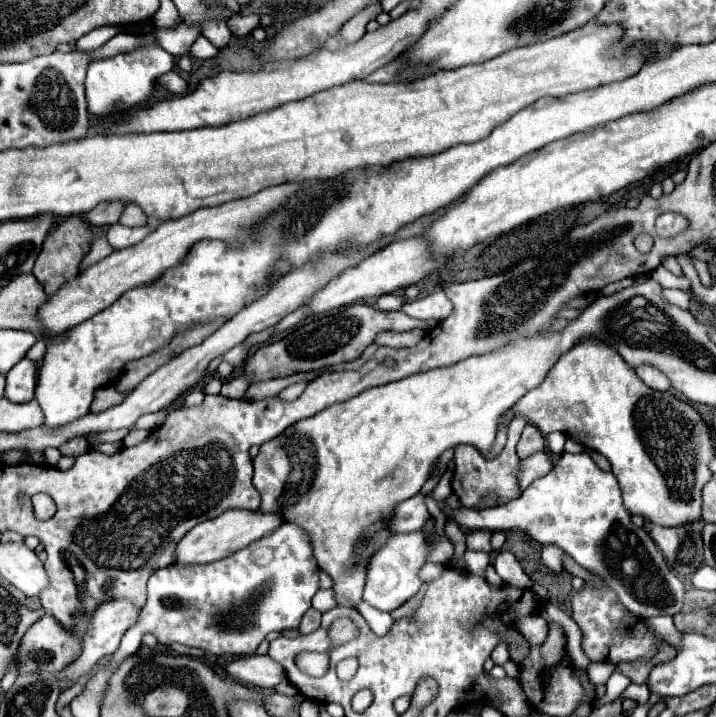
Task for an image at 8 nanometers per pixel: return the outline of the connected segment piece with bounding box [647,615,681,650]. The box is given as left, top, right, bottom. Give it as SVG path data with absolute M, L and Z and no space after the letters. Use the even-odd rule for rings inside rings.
M665 615L650 617L647 619L647 622L667 643L677 650L679 641L681 640L681 633L676 629L673 617Z

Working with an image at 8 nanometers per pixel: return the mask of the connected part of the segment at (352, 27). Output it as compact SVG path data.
M375 3L375 5L367 5L363 7L357 15L353 15L343 27L341 27L341 37L343 37L343 43L355 43L357 39L361 39L365 35L365 25L375 19L379 13L383 13L381 5Z

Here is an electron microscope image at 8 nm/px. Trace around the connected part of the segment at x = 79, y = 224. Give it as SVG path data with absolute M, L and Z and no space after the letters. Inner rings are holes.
M69 217L65 219L55 231L51 231L43 243L43 249L35 261L35 267L33 267L33 275L37 277L37 281L43 285L45 293L47 295L53 295L65 281L73 279L77 273L79 273L79 263L81 259L89 253L89 245L93 241L93 231L91 231L91 225L81 217Z

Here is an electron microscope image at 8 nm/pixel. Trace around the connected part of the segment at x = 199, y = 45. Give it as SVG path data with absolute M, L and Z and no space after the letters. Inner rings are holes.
M197 37L195 43L189 49L189 55L195 59L211 59L217 55L217 47L213 47L213 43L209 43L205 37Z

